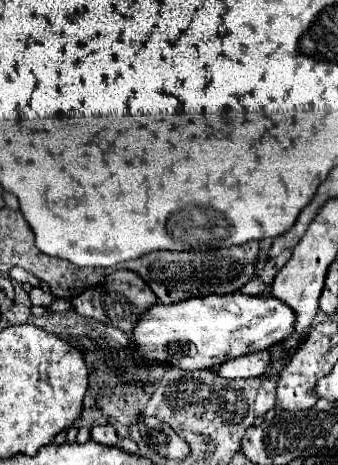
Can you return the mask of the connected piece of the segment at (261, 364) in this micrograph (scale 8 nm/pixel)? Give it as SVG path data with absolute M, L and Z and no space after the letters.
M253 352L249 356L241 356L237 360L225 362L217 374L223 378L251 378L263 376L271 364L271 352Z

